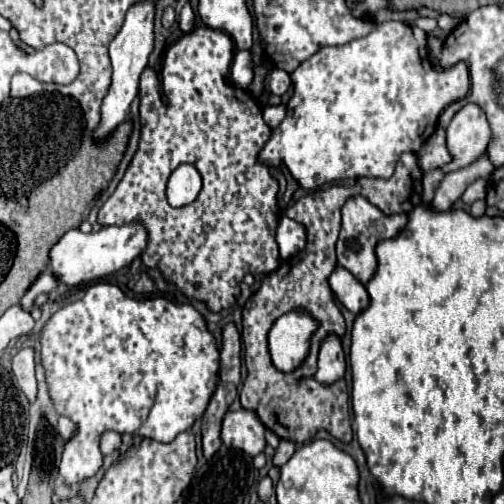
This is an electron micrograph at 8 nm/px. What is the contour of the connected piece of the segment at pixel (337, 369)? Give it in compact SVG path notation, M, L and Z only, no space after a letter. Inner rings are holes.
M328 336L320 346L316 380L324 382L328 386L328 384L344 378L344 372L346 372L346 358L344 358L344 352L342 352L340 338Z

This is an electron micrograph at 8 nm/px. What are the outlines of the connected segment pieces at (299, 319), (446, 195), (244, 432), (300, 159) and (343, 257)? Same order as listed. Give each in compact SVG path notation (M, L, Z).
M294 308L282 314L268 332L268 350L272 364L280 372L292 372L302 366L316 328L318 322L304 308Z
M484 156L484 158L476 160L474 164L470 164L466 168L460 168L458 172L446 174L444 180L442 180L442 184L440 184L440 188L434 194L434 200L430 202L432 210L436 210L436 212L450 210L460 200L460 196L464 194L464 190L466 190L468 184L472 184L478 178L486 178L488 180L490 174L492 174L492 170L494 170L494 166Z
M244 408L238 412L228 412L222 422L222 442L228 448L244 450L250 456L264 452L264 426L258 420L256 412Z
M382 22L364 38L344 46L326 46L292 72L294 94L286 106L286 118L272 130L272 138L260 152L268 166L286 164L290 174L306 190L320 188L346 178L390 178L404 152L418 152L434 134L442 110L462 100L470 90L468 66L456 64L452 70L434 70L426 52L426 32L404 22Z
M364 196L348 198L346 204L342 206L342 230L340 230L340 238L336 244L338 264L342 268L350 270L362 284L368 284L376 272L376 266L378 266L376 264L376 244L380 240L396 238L400 234L400 230L404 230L406 224L408 224L406 214L386 216L376 206L372 206Z

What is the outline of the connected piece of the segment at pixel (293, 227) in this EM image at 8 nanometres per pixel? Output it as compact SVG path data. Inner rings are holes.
M282 216L280 220L280 230L278 230L278 246L280 246L280 256L286 260L300 252L306 246L306 230L300 226L300 222Z

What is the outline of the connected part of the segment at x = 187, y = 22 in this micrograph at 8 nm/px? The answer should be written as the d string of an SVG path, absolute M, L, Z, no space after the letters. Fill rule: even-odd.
M188 2L188 4L182 8L178 24L180 24L180 30L182 30L182 32L190 32L190 30L194 28L194 10L192 10L190 2Z

